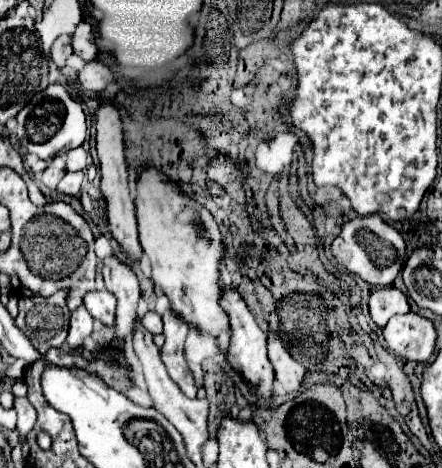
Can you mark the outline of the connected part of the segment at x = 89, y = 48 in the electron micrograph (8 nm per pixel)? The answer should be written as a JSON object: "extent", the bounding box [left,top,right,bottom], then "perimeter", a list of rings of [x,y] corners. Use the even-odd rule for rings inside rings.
{"extent":[72,21,98,61],"perimeter":[[[82,21],[76,31],[72,33],[72,47],[74,47],[74,53],[80,55],[84,61],[92,61],[98,53],[96,45],[94,45],[94,37],[92,37],[92,27]]]}

